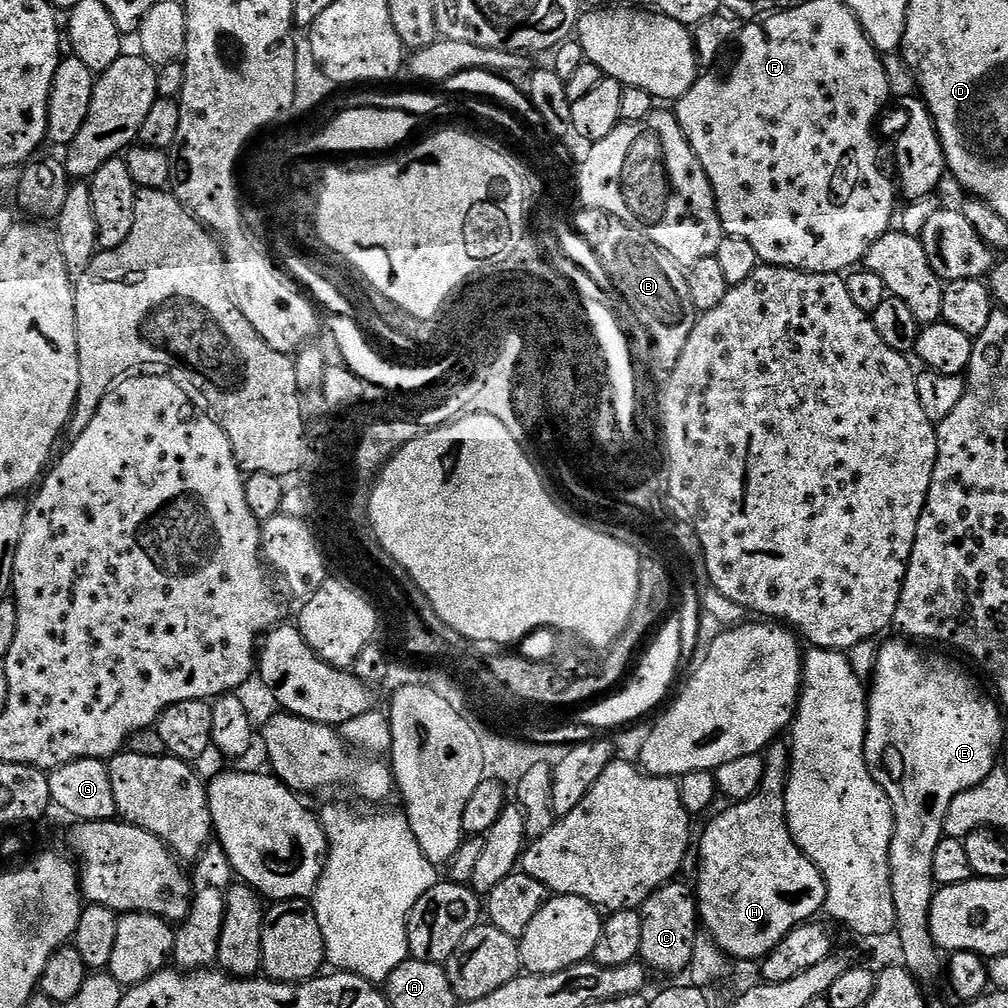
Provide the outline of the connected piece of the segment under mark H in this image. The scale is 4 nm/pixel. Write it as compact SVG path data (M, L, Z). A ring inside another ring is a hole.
M773 743L767 749L760 789L750 798L735 801L725 812L717 811L711 817L713 820L705 826L704 833L701 836L699 833L698 836L700 852L698 851L698 867L694 875L694 891L700 909L700 924L721 951L739 962L763 961L772 953L774 946L778 946L778 942L790 934L790 930L809 923L815 917L812 915L823 909L826 898L826 882L822 874L814 862L802 854L788 829L784 787L788 784L790 748L787 743L780 743Z

